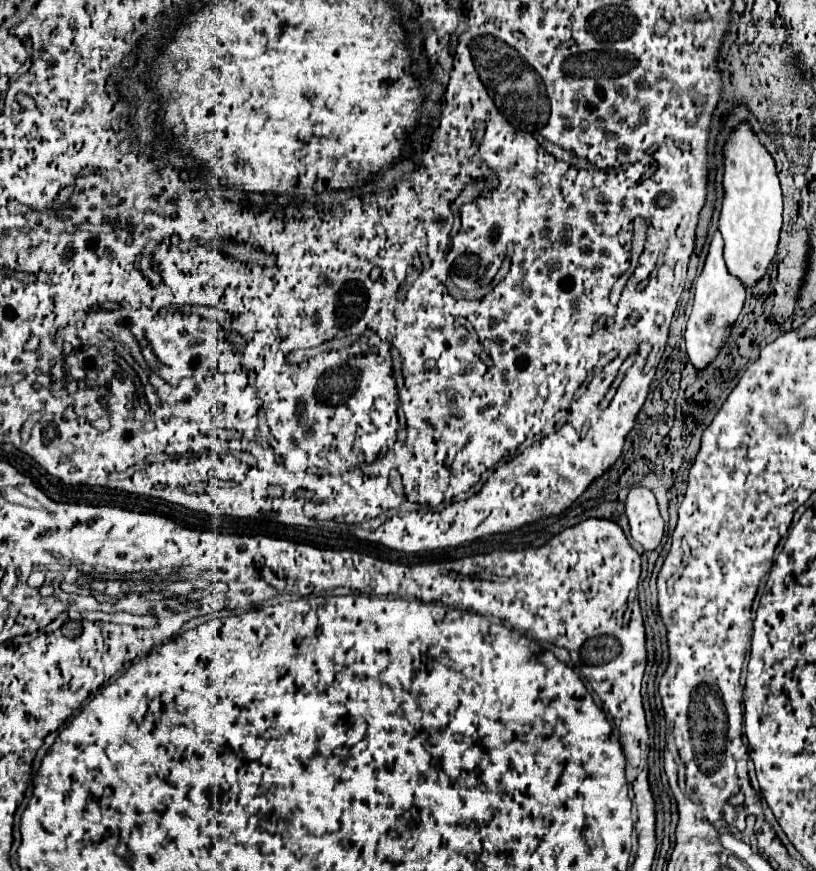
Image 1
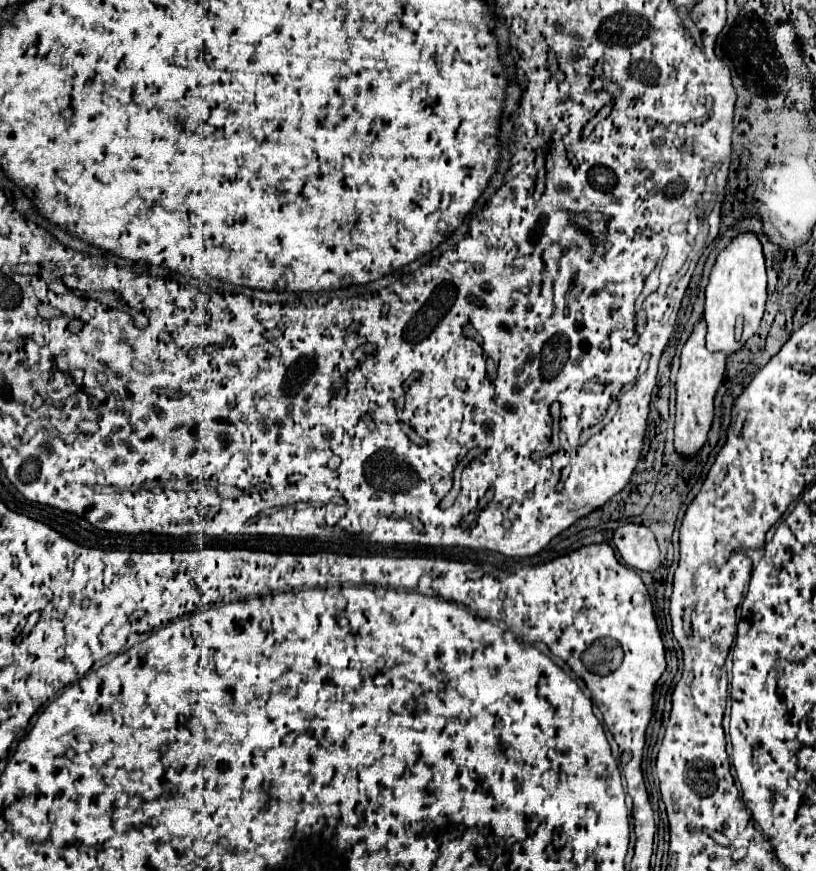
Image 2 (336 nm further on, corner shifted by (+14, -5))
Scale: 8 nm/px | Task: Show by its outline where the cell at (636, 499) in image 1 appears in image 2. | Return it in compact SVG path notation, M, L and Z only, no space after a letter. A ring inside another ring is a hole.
M624 521L614 531L612 541L628 567L634 567L640 571L658 569L658 565L660 565L658 543L654 539L654 533L646 525Z

